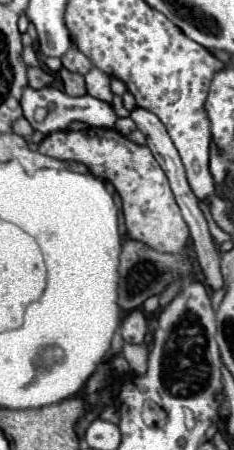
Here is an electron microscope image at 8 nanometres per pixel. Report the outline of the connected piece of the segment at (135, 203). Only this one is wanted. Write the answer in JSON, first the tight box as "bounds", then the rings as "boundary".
{"bounds":[38,128,190,254],"boundary":[[[84,128],[48,134],[46,140],[42,140],[38,146],[38,152],[58,160],[82,162],[96,178],[108,180],[122,200],[124,224],[130,238],[144,242],[156,252],[180,254],[186,248],[190,230],[180,214],[178,204],[174,202],[174,194],[166,182],[164,170],[158,166],[148,146],[134,144],[114,128]]]}

